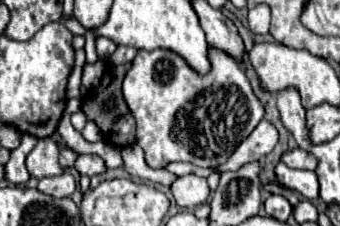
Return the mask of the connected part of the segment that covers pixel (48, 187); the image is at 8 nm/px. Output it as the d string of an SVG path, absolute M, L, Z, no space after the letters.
M64 172L60 176L52 176L52 178L42 178L38 182L38 190L44 194L50 194L54 198L64 198L70 196L76 190L76 180L72 174Z

